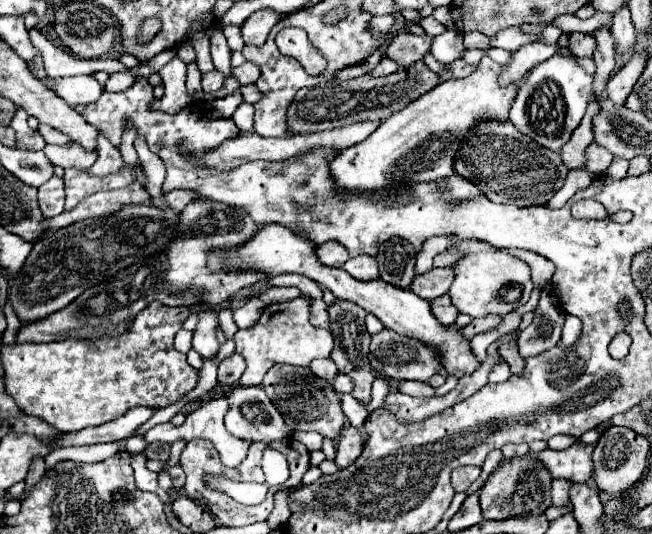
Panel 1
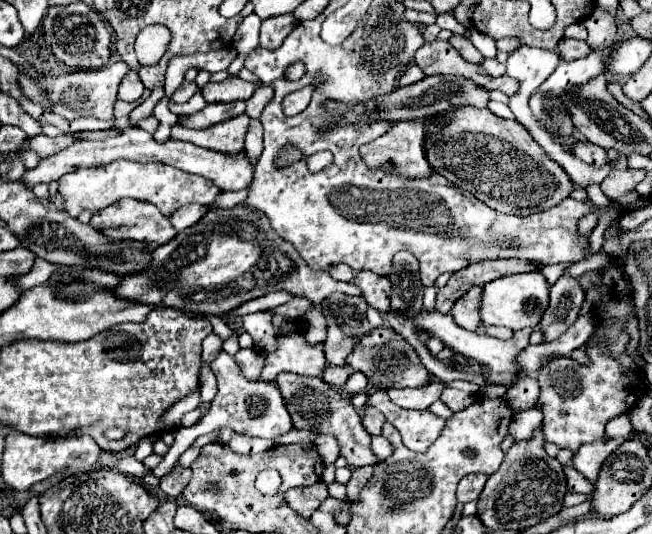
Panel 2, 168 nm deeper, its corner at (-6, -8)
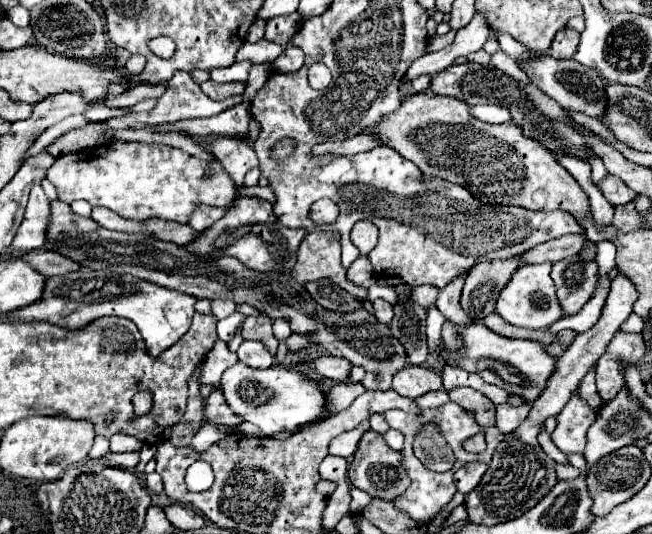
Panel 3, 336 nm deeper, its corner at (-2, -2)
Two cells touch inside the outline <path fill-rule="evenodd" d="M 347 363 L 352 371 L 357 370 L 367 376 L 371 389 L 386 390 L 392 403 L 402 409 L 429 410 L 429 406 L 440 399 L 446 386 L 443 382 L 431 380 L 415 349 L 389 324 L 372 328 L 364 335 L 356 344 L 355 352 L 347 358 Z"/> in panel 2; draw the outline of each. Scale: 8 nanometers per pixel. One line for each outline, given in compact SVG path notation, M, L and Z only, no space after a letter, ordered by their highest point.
M389 324L372 328L367 335L356 344L355 352L347 358L349 369L364 373L371 389L405 389L425 386L431 381L427 368L420 362L415 349L408 345L402 335L398 335Z
M427 382L425 386L418 388L388 389L392 403L407 410L429 410L434 401L438 401L446 385L443 382Z

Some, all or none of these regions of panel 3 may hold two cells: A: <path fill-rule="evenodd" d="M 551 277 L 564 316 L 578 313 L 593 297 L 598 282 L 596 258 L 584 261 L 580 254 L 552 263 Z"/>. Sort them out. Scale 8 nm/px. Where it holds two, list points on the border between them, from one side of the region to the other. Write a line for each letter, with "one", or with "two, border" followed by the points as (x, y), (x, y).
A: one

